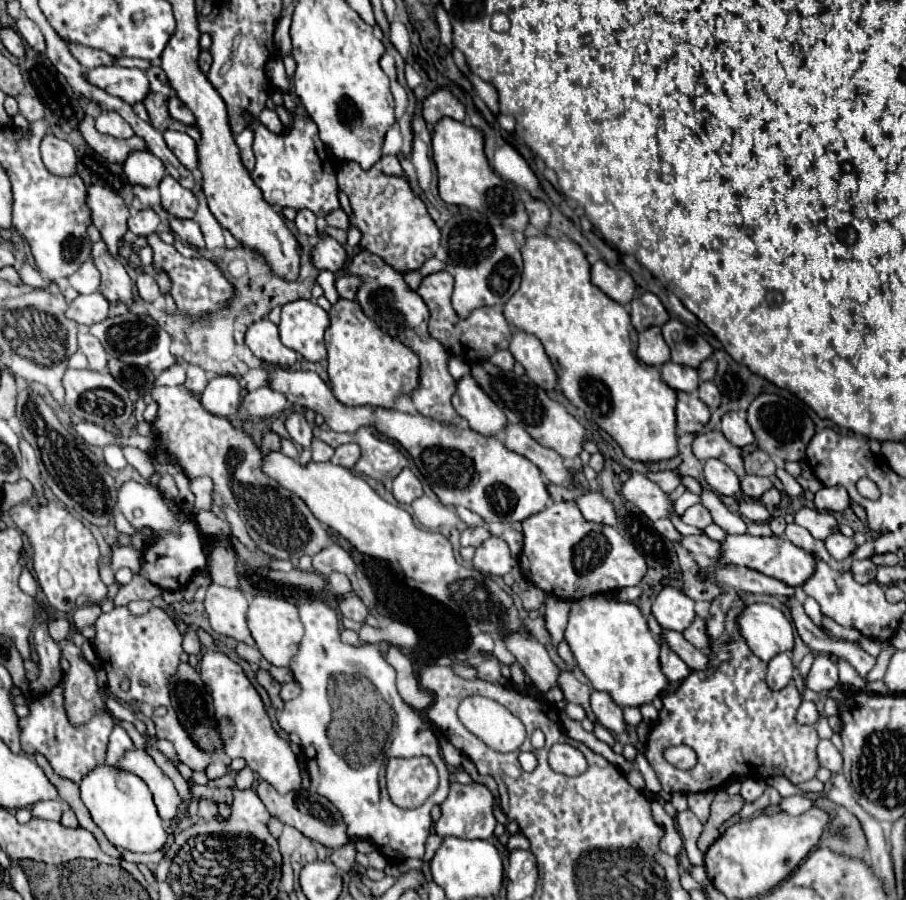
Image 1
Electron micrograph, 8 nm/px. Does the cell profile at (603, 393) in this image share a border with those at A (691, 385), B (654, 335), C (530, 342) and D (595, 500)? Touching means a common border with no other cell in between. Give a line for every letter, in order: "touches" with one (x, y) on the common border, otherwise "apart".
A: touches (665, 381)
B: touches (639, 358)
C: touches (545, 352)
D: apart

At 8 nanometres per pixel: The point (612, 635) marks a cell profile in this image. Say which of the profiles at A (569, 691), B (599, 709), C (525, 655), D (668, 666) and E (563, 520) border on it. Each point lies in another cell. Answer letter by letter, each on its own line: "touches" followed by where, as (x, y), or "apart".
A: touches (589, 684)
B: touches (610, 695)
C: apart
D: touches (660, 664)
E: touches (588, 596)

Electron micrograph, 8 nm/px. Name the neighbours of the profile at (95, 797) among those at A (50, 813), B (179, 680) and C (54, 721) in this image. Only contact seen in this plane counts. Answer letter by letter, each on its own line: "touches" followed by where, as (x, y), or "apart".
A: apart
B: apart
C: touches (89, 771)

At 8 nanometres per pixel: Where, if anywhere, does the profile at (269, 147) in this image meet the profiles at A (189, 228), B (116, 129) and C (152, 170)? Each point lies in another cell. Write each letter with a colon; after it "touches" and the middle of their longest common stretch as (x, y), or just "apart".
A: apart
B: apart
C: apart

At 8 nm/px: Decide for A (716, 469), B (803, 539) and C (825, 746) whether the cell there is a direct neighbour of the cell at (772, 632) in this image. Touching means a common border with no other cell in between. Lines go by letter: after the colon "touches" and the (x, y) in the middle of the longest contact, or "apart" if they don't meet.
A: apart
B: apart
C: apart

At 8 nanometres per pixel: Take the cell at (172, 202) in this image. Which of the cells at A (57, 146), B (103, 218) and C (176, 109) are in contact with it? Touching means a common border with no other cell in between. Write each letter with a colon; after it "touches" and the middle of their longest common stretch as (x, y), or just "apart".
A: apart
B: apart
C: apart

